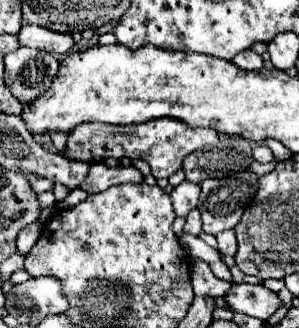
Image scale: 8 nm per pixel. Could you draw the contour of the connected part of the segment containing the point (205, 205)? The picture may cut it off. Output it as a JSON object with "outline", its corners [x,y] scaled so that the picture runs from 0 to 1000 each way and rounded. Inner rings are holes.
{"outline":[[[833,515],[819,527],[786,527],[773,540],[679,552],[672,601],[666,601],[666,625],[659,625],[659,637],[672,643],[672,668],[679,668],[679,704],[699,716],[726,716],[739,704],[779,698],[793,686],[793,674],[806,668],[813,643],[833,631],[833,619],[860,595],[860,564],[866,564],[866,534],[853,534]]]}

